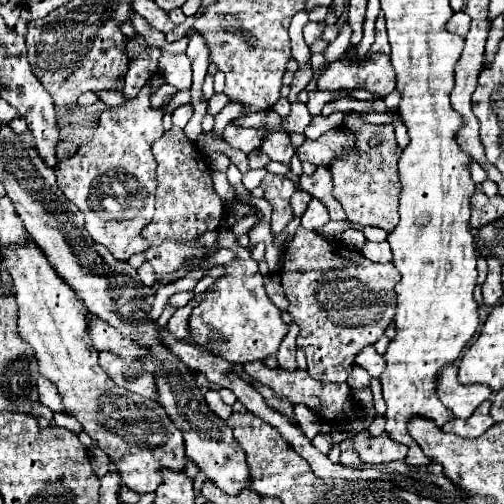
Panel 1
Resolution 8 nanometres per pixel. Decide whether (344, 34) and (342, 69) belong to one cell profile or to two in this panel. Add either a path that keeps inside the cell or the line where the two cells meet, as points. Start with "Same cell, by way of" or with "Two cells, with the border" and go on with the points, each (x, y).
Two cells, with the border (320, 75), (325, 73), (326, 65), (341, 60), (349, 51)

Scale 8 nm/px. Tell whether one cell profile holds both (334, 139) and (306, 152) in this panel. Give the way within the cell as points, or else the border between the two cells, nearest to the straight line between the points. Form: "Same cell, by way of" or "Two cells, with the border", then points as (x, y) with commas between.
Same cell, by way of (320, 146)

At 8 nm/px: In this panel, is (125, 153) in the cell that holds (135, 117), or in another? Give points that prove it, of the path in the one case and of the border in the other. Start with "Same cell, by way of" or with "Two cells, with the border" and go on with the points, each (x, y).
Same cell, by way of (135, 134)

